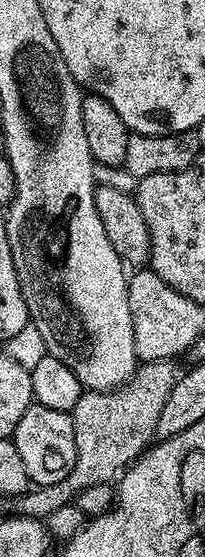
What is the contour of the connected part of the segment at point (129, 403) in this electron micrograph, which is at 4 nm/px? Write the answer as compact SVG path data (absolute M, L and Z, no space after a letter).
M173 360L148 361L139 364L135 375L121 386L117 386L106 392L96 390L85 390L81 392L79 399L75 401L74 407L70 410L72 426L74 427L75 463L70 475L56 484L39 485L24 493L18 500L19 514L32 517L39 521L47 520L47 517L56 508L64 507L75 500L75 495L85 490L86 487L98 486L111 482L124 468L127 468L141 453L151 444L155 438L158 416L162 413L166 399L170 391L179 381L179 368L176 369Z

